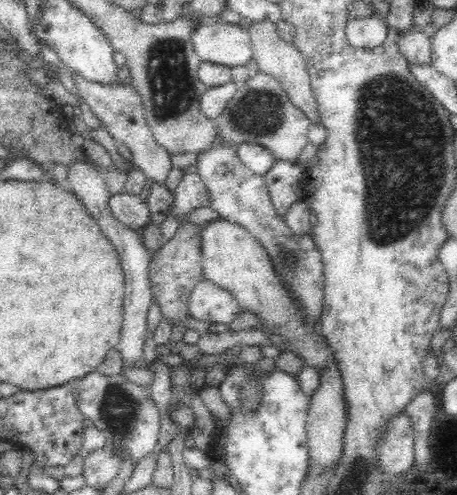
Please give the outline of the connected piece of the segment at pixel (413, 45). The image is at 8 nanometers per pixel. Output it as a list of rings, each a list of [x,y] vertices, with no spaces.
[[[413,26],[399,30],[397,47],[409,63],[417,65],[431,64],[431,42],[421,28]]]

